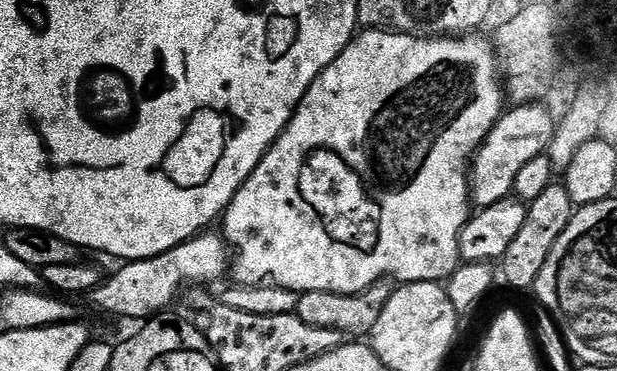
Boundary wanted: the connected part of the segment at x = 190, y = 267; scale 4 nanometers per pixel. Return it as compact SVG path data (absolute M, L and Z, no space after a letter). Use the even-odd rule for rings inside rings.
M199 233L186 243L176 245L172 250L151 259L123 262L119 266L122 268L111 279L110 276L103 278L98 286L88 292L91 305L118 319L145 321L165 312L178 290L181 292L191 285L210 285L206 283L216 282L228 271L228 244L221 234L210 234Z

